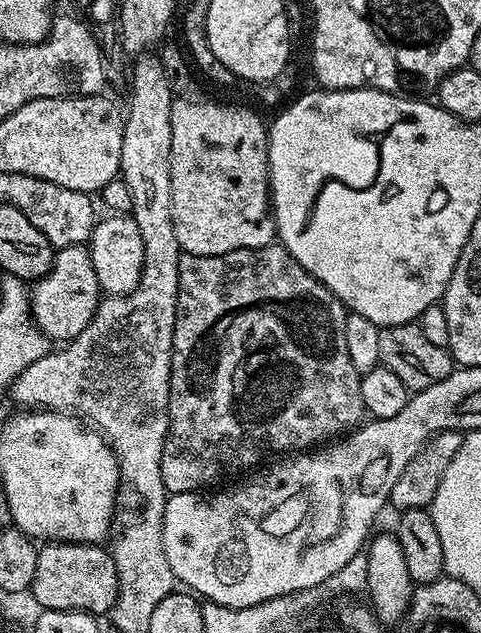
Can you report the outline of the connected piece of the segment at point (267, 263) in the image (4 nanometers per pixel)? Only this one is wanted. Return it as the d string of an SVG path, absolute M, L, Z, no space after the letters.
M280 243L264 245L258 249L231 251L218 257L181 254L169 376L169 430L165 436L165 446L161 456L161 478L165 484L166 494L208 490L210 488L208 485L215 484L220 477L229 477L236 469L245 469L252 461L257 461L268 453L296 455L302 451L312 450L352 430L362 420L361 379L355 367L349 369L349 385L345 385L345 389L333 389L333 381L337 381L333 373L341 369L341 349L347 349L347 344L346 341L341 341L341 317L337 317L337 313L329 313L329 309L333 309L333 301L329 301L332 294L331 290L315 280Z

